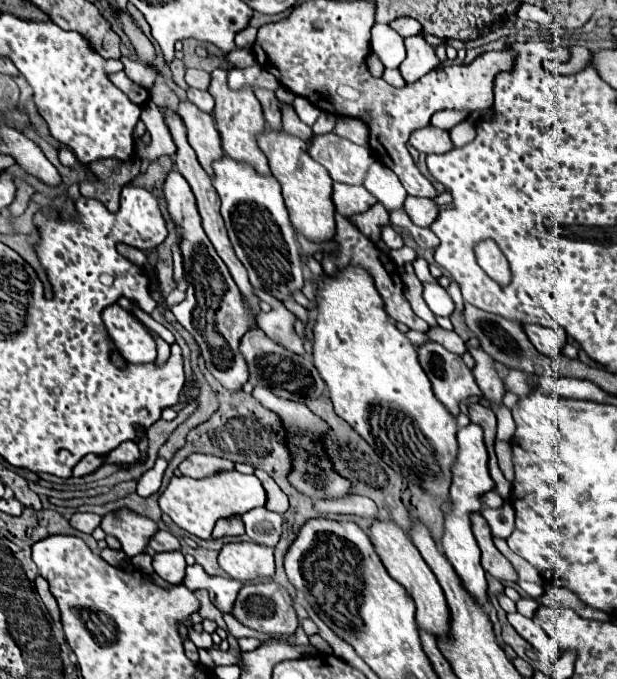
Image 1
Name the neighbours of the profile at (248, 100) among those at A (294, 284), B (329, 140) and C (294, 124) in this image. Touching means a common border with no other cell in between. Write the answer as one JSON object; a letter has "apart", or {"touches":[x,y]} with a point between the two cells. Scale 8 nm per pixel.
{"A":{"touches":[248,164]},"B":"apart","C":"apart"}

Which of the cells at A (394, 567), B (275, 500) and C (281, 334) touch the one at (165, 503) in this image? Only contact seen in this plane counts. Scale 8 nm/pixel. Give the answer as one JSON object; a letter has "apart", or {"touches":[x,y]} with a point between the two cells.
{"A":"apart","B":{"touches":[258,480]},"C":"apart"}

